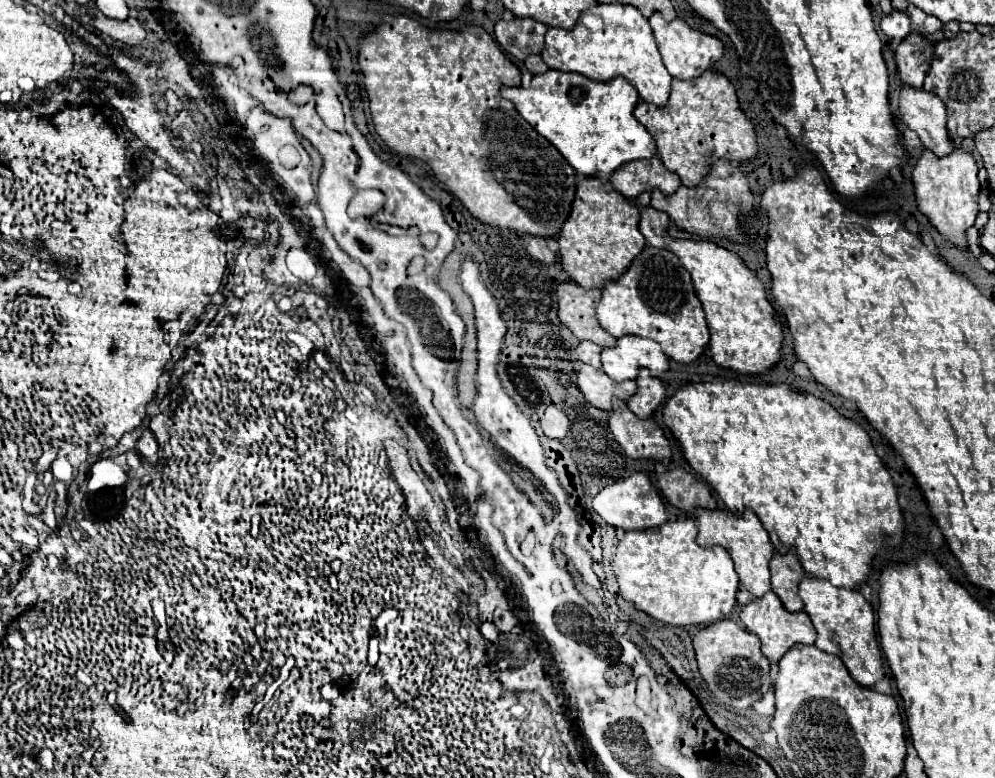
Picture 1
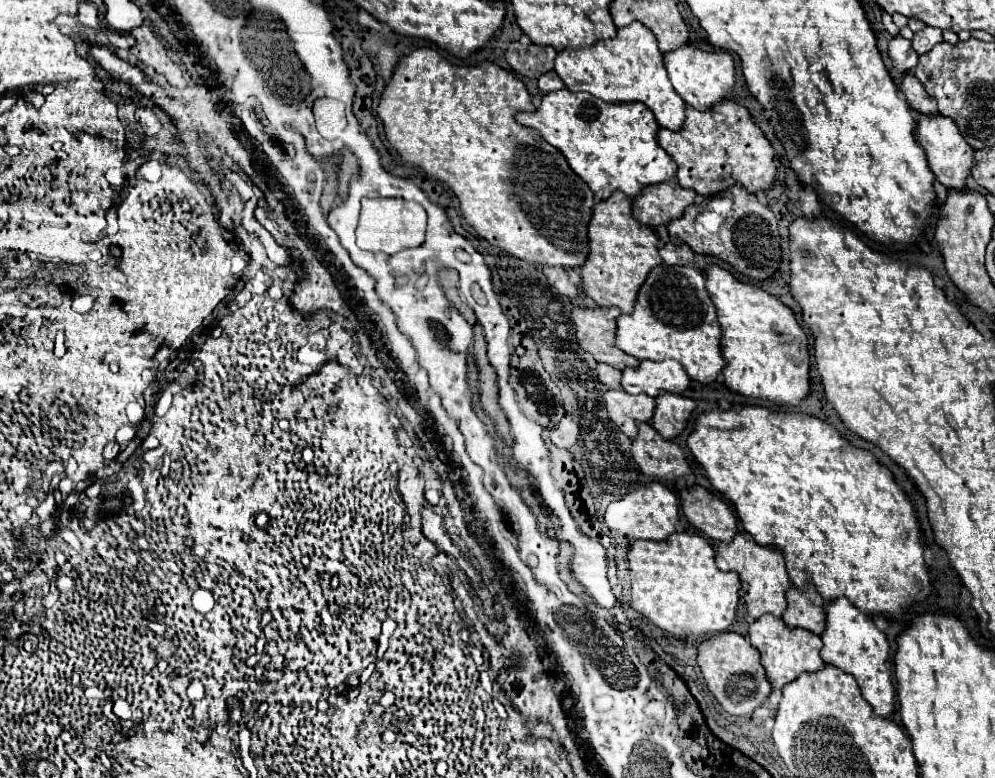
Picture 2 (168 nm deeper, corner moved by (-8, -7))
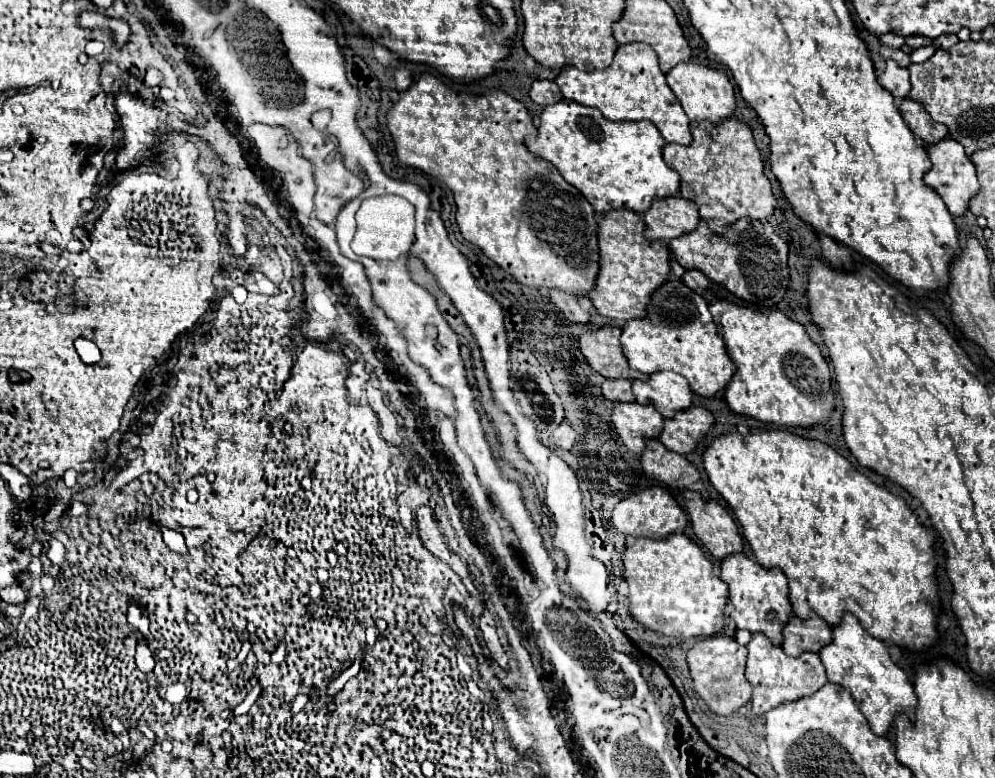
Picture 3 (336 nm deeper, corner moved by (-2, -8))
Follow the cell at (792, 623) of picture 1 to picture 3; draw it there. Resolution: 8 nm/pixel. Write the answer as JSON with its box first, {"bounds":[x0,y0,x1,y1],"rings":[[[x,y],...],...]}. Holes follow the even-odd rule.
{"bounds":[746,633,828,715],"rings":[[[754,633],[748,643],[746,679],[750,679],[750,683],[754,687],[754,695],[752,695],[752,713],[754,715],[766,713],[784,701],[796,701],[796,699],[808,697],[808,695],[816,693],[828,681],[818,653],[802,653],[800,657],[790,657],[784,653],[784,649],[780,645],[774,645],[762,633]]]}

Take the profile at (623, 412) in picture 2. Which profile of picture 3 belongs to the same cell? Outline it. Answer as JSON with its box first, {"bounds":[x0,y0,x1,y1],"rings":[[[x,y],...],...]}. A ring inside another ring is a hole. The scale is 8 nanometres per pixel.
{"bounds":[612,401,662,453],"rings":[[[636,401],[614,403],[612,423],[624,445],[632,453],[640,453],[644,449],[644,437],[658,437],[662,415],[654,407],[638,405]]]}

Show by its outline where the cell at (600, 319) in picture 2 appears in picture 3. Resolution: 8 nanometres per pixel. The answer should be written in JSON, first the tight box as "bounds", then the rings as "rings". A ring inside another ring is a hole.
{"bounds":[578,325,648,379],"rings":[[[612,325],[586,329],[578,337],[582,355],[588,359],[590,367],[606,379],[646,379],[648,375],[630,369],[620,349],[620,333],[622,331]]]}

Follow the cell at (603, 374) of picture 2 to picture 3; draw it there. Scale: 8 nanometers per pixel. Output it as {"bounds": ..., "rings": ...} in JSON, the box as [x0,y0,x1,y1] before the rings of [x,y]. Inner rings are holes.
{"bounds":[602,379,632,401],"rings":[[[604,379],[602,383],[602,395],[610,401],[632,401],[632,389],[630,389],[630,381],[626,379]]]}

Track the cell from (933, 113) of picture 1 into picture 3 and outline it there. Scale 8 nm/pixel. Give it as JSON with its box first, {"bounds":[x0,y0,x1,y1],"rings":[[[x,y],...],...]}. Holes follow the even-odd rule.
{"bounds":[924,135,978,215],"rings":[[[950,135],[940,139],[938,143],[926,145],[926,151],[932,161],[932,169],[926,171],[926,175],[924,175],[926,185],[930,185],[944,199],[944,203],[952,215],[962,215],[968,209],[970,197],[978,191],[978,177],[976,177],[974,163],[964,153],[964,147],[958,145],[958,141]]]}

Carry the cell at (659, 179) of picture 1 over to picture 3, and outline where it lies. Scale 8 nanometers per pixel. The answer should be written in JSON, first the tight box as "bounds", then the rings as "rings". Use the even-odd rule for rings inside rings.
{"bounds":[644,197,700,241],"rings":[[[664,197],[654,199],[650,209],[644,213],[644,235],[650,241],[678,237],[686,231],[692,231],[700,221],[698,205],[684,197]]]}

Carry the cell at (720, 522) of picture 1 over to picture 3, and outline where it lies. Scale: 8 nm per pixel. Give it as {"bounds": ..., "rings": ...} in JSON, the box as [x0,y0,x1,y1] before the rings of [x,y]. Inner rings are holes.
{"bounds":[720,553,792,645],"rings":[[[732,553],[720,561],[720,579],[730,587],[730,601],[734,605],[732,621],[738,629],[748,629],[750,633],[764,633],[776,645],[782,643],[782,625],[786,625],[792,615],[792,605],[788,599],[788,581],[782,569],[766,569],[744,553]]]}

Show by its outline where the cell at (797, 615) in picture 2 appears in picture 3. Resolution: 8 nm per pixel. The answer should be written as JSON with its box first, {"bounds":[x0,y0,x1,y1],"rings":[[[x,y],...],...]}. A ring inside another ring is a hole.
{"bounds":[782,613,832,657],"rings":[[[812,613],[808,619],[792,615],[784,625],[782,635],[782,649],[796,657],[802,651],[820,651],[824,645],[828,645],[832,641],[832,627],[816,613]]]}

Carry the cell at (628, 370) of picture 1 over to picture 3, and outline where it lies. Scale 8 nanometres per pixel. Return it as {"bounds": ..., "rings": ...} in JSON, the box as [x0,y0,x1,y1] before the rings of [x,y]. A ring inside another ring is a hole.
{"bounds":[632,371,692,417],"rings":[[[658,371],[648,377],[648,381],[632,381],[632,391],[638,403],[652,405],[664,417],[678,409],[688,409],[692,405],[692,391],[688,381],[674,371]]]}

